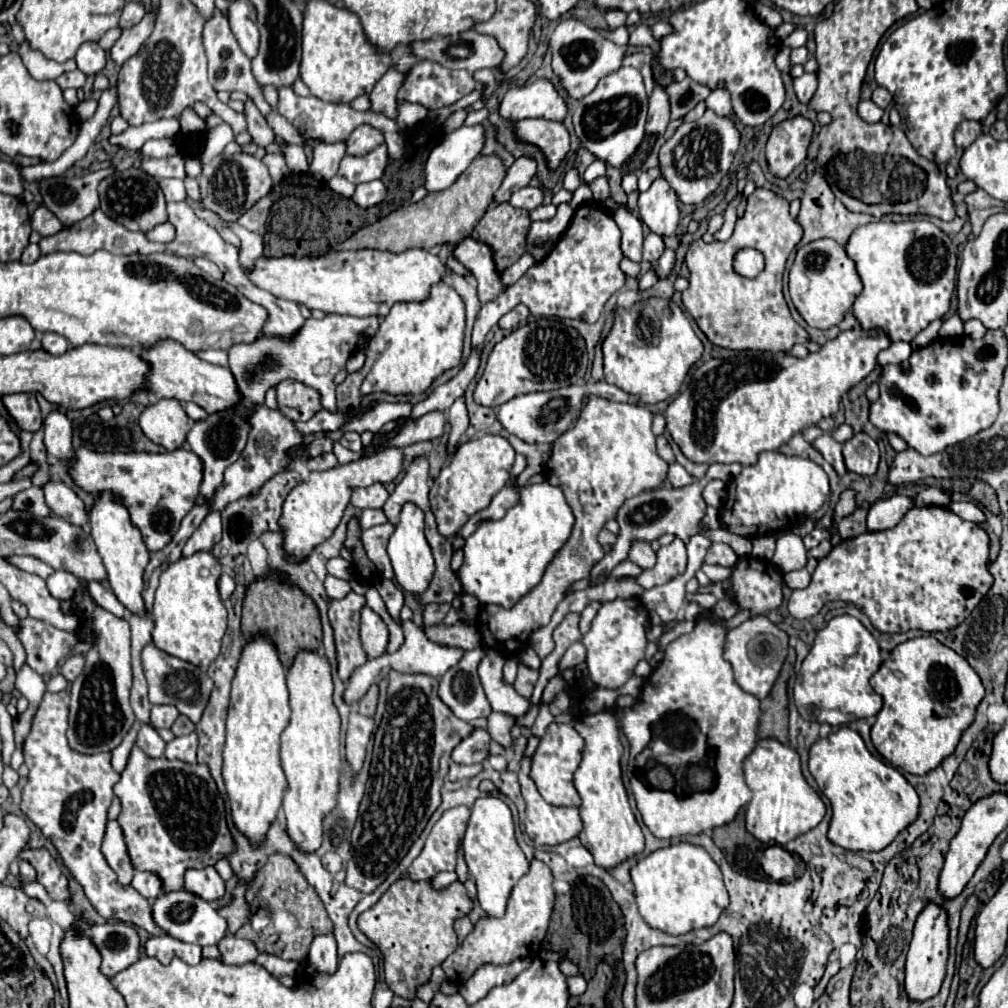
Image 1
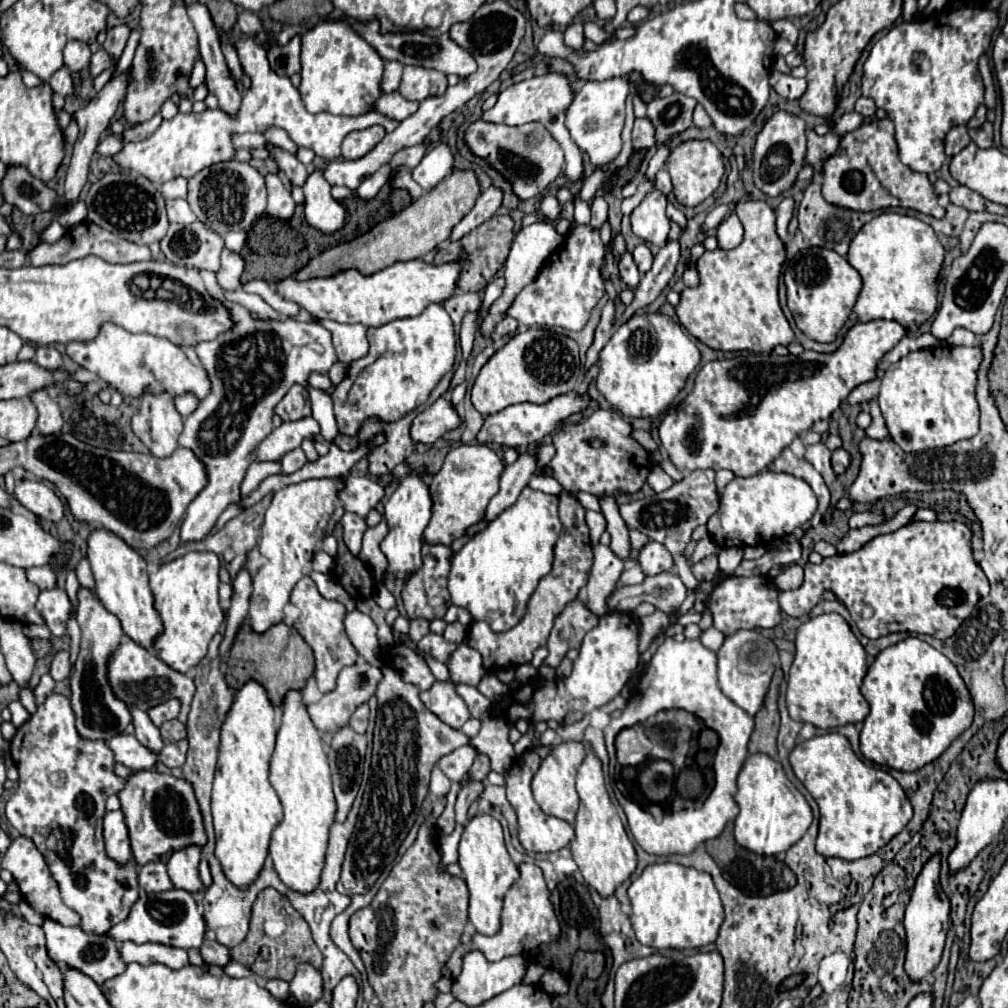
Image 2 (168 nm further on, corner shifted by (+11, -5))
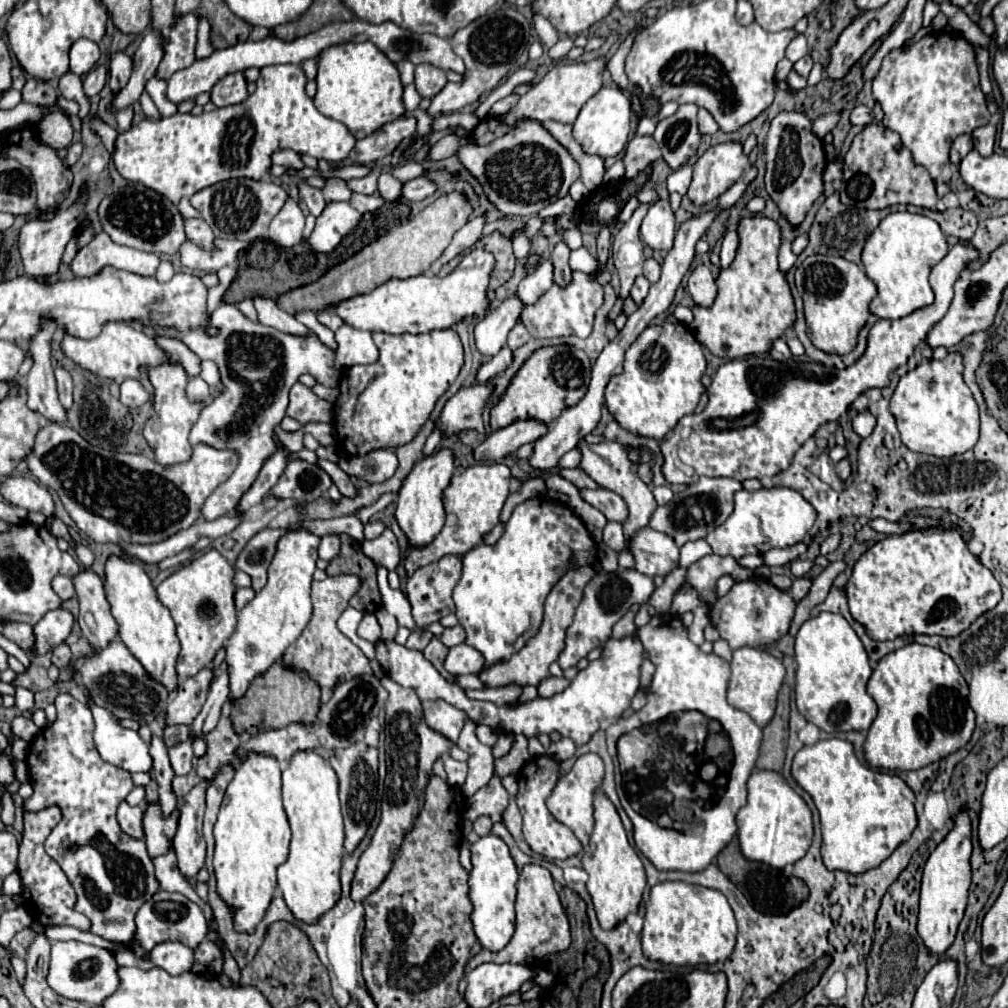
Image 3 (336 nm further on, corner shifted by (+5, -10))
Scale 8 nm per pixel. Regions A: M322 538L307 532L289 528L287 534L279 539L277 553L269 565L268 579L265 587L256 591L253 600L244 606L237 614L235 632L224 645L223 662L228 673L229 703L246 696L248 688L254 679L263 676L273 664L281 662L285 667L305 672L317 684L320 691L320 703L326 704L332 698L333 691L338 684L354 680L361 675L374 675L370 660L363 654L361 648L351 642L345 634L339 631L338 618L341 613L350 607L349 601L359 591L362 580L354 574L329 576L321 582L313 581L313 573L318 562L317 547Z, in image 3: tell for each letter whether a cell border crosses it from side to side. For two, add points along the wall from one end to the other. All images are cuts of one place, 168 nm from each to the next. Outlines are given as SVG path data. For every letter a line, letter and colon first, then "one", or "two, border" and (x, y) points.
A: two, border (313, 581), (309, 590), (313, 609), (312, 614), (301, 634), (282, 653), (281, 661)

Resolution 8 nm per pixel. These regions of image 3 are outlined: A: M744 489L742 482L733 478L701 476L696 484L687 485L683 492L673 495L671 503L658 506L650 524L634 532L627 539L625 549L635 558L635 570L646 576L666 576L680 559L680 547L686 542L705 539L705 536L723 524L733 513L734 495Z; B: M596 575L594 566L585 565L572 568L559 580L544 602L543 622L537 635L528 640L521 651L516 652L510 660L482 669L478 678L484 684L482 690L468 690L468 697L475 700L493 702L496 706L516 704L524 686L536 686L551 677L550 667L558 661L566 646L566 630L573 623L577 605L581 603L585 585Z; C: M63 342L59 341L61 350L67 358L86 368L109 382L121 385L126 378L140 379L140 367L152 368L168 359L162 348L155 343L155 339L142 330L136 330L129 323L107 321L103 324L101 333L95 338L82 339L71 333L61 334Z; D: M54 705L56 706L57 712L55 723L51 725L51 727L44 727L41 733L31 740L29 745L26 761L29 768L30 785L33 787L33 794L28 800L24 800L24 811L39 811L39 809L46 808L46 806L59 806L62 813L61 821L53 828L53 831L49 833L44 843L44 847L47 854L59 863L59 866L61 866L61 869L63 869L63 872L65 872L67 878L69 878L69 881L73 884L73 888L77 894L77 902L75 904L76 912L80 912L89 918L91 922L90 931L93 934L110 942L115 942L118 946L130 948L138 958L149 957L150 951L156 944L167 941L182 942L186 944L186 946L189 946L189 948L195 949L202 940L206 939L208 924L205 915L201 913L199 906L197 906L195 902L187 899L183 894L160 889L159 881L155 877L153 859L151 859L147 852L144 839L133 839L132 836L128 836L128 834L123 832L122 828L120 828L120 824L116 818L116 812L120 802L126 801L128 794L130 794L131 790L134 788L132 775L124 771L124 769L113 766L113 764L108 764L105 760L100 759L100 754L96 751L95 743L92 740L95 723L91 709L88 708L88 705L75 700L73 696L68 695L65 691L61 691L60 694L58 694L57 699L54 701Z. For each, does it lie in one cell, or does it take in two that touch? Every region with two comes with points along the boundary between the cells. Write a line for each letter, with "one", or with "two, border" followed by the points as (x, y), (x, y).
A: two, border (648, 525), (666, 533), (679, 547)
B: two, border (484, 688), (506, 686), (511, 683), (522, 688)
C: one
D: two, border (159, 888), (136, 912), (134, 918), (135, 938), (149, 951)

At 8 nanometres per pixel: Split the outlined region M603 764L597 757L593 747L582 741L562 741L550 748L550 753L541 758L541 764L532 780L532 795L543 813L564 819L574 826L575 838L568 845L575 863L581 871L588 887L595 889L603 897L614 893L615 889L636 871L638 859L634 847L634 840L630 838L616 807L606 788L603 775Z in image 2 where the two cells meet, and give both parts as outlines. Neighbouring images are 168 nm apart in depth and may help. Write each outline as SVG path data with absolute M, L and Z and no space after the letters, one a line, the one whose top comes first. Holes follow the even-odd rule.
M562 741L550 748L550 753L541 758L541 764L532 780L532 795L543 813L553 815L558 819L564 819L574 826L576 814L579 808L579 796L575 789L577 768L585 759L584 742Z
M584 743L584 748L585 759L577 768L575 779L575 789L580 799L574 823L575 838L568 847L587 886L595 889L603 897L607 897L634 874L638 859L635 842L627 835L606 788L601 759L597 757L591 745Z

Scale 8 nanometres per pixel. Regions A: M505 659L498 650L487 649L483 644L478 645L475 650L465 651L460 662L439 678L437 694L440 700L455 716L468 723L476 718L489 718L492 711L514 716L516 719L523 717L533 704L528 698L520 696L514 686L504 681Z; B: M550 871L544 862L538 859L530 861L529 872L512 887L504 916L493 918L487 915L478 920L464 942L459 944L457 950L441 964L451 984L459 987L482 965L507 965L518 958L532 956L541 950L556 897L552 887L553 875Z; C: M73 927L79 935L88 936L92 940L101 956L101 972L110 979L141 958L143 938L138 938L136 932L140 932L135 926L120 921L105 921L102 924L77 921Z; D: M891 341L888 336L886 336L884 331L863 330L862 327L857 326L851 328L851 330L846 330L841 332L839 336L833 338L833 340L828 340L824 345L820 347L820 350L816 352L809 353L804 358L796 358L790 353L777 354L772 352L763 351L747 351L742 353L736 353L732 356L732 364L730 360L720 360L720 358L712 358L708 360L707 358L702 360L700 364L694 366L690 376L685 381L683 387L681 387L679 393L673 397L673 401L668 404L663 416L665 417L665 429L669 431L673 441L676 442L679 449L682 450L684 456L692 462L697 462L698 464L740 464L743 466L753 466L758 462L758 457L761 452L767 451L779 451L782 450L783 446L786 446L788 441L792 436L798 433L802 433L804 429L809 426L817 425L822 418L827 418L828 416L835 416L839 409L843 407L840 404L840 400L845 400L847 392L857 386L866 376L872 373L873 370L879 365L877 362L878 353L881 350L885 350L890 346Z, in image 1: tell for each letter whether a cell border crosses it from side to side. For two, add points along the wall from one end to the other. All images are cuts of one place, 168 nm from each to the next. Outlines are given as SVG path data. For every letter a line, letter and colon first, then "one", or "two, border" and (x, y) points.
A: two, border (487, 649), (478, 662), (476, 673), (485, 693), (485, 698), (492, 710)
B: one
C: one
D: one

